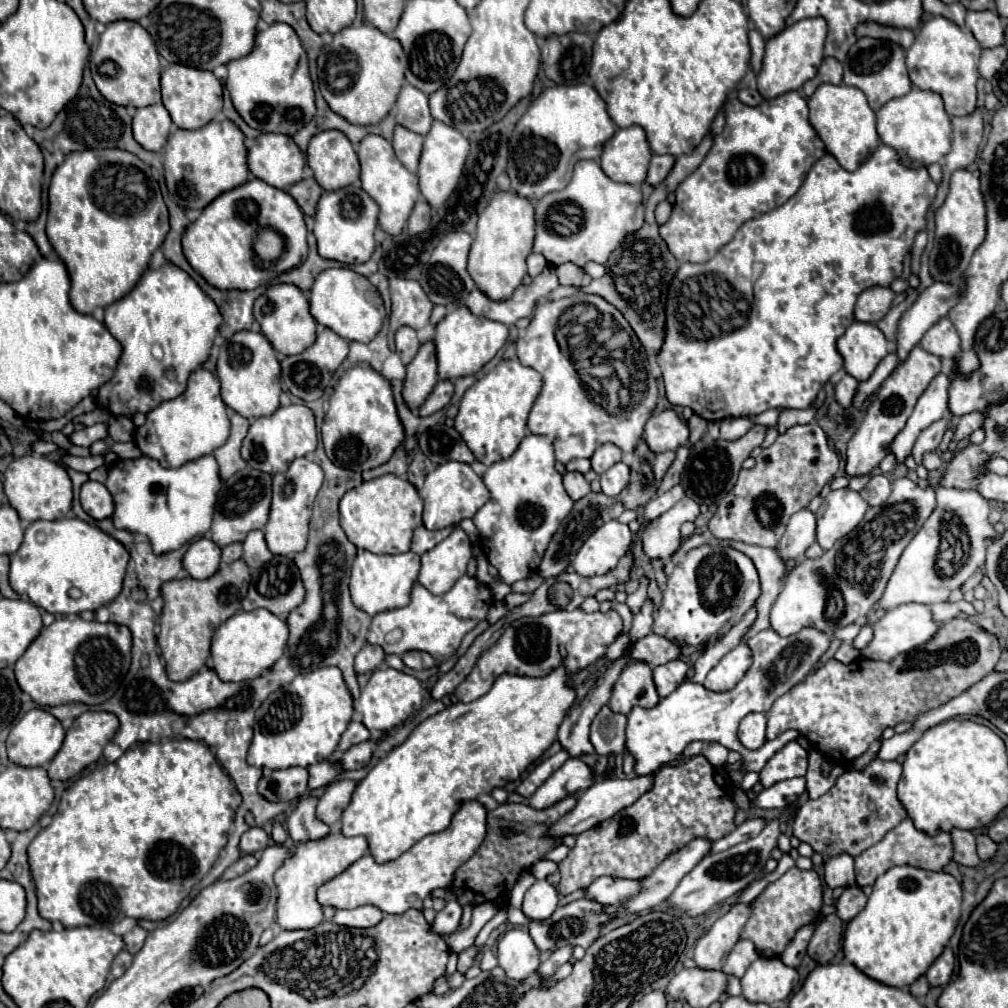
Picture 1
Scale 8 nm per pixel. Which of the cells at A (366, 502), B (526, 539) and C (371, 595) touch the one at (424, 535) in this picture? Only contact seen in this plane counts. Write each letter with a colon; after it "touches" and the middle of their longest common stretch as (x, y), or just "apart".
A: touches (412, 536)
B: apart
C: touches (415, 553)

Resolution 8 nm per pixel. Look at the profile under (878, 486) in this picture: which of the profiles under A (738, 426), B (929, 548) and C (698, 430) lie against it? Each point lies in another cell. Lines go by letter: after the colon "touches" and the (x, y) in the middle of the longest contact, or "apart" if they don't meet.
A: apart
B: apart
C: apart

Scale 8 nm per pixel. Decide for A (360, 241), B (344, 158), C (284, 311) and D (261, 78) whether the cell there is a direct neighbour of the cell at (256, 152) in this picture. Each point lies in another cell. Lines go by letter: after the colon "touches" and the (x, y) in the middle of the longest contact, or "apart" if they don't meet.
A: apart
B: touches (305, 160)
C: apart
D: touches (278, 133)

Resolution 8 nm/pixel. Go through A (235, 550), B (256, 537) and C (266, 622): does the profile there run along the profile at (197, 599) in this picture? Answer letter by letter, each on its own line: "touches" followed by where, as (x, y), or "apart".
A: touches (232, 562)
B: touches (246, 563)
C: touches (216, 629)

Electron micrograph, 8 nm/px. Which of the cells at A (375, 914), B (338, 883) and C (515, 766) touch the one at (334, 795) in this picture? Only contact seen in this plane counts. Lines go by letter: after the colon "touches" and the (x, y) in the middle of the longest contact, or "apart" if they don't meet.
A: apart
B: apart
C: touches (347, 805)

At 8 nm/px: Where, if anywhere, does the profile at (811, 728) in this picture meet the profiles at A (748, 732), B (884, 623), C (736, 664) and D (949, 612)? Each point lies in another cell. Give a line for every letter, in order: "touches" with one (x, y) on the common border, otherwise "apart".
A: touches (766, 728)
B: touches (904, 652)
C: apart
D: touches (952, 618)

